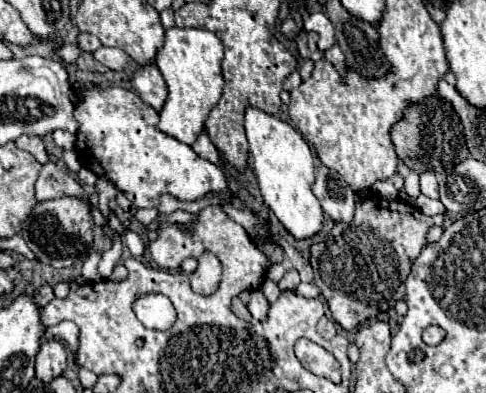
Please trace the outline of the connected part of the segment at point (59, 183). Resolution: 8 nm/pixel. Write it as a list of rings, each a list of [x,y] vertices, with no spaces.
[[[45,163],[41,173],[39,173],[39,179],[35,183],[35,197],[37,201],[49,201],[49,199],[57,199],[57,197],[77,197],[77,199],[83,199],[89,209],[91,209],[91,217],[95,221],[95,225],[103,225],[105,223],[105,217],[101,215],[99,209],[95,209],[91,203],[89,203],[89,197],[87,193],[83,191],[81,183],[67,175],[67,169],[61,167],[59,163]]]

